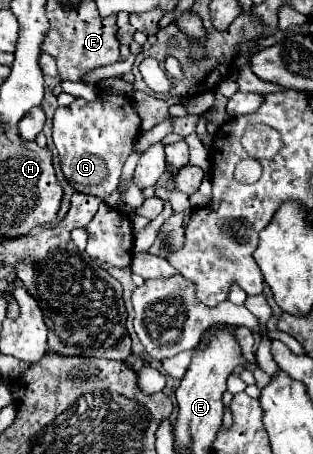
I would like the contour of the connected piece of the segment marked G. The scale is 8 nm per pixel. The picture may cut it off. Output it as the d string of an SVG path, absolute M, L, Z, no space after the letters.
M101 91L95 101L85 101L77 97L69 107L59 107L53 117L53 143L59 153L59 163L69 185L83 195L93 195L99 199L107 199L119 185L121 169L125 159L133 151L133 141L141 131L141 119L133 107L133 99L127 95L117 95L109 91Z

